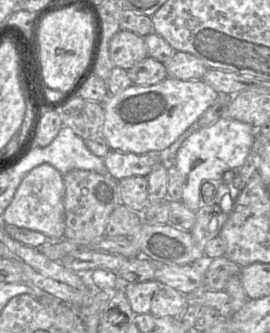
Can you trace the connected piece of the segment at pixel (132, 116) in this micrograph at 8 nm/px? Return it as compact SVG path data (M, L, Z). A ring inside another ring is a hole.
M165 78L153 85L131 85L104 102L103 137L113 151L144 154L163 151L219 97L202 79Z

